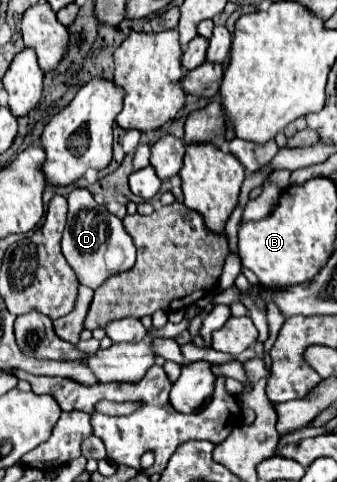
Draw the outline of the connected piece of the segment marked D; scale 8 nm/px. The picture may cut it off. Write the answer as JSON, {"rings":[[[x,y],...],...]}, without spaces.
{"rings":[[[76,187],[68,195],[68,223],[62,237],[62,253],[74,269],[78,283],[96,289],[116,271],[132,269],[136,261],[136,247],[122,219],[112,215],[106,205],[96,203],[94,195],[86,187]]]}

